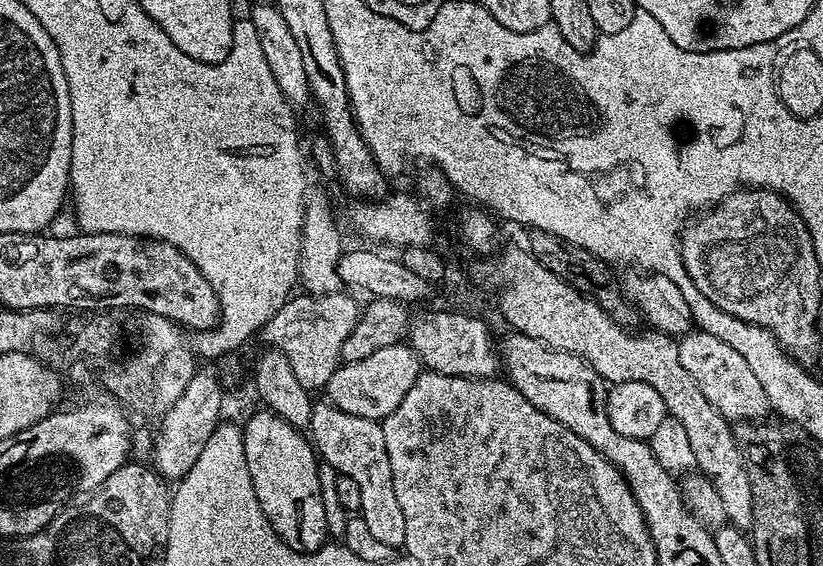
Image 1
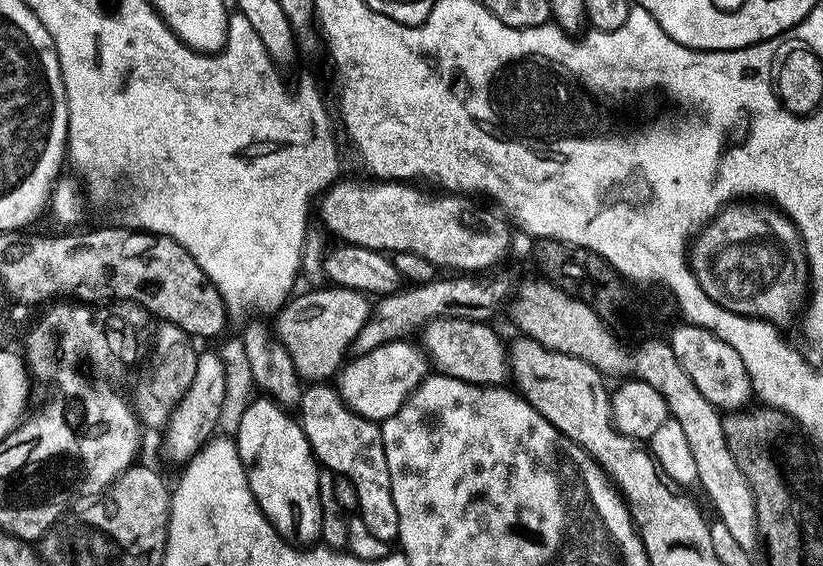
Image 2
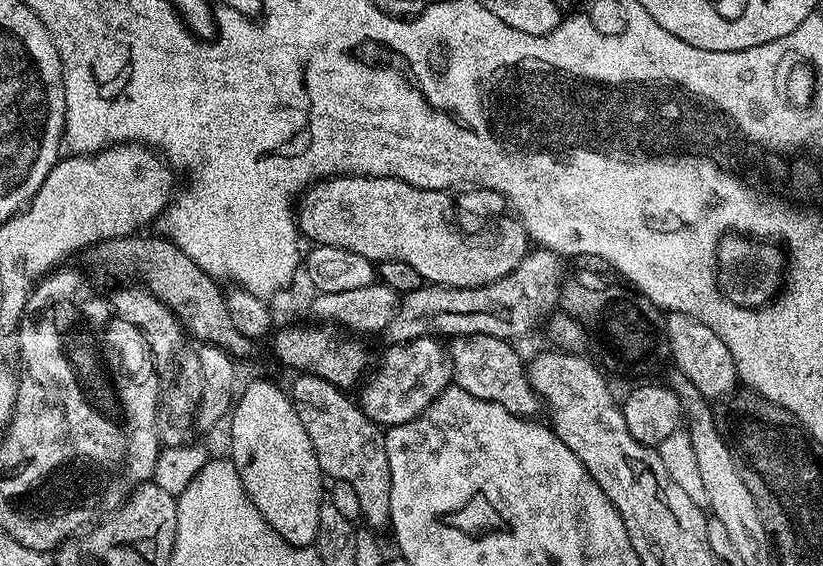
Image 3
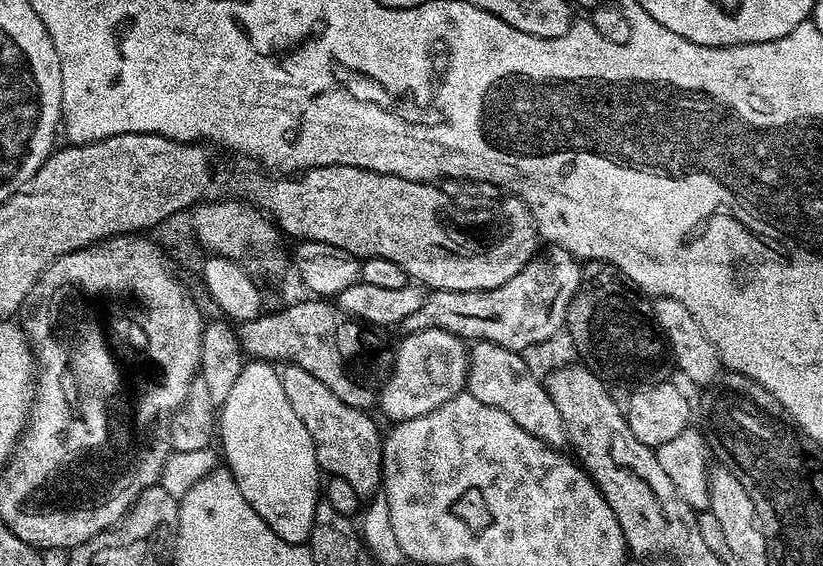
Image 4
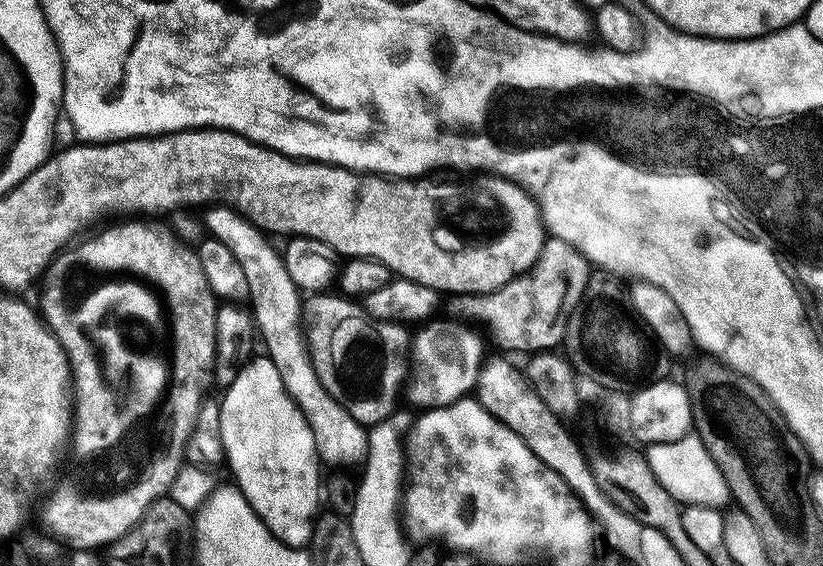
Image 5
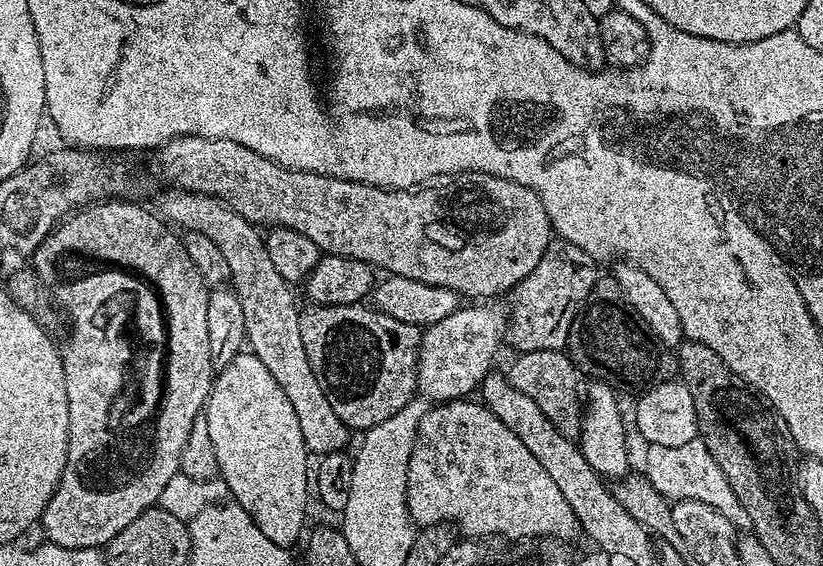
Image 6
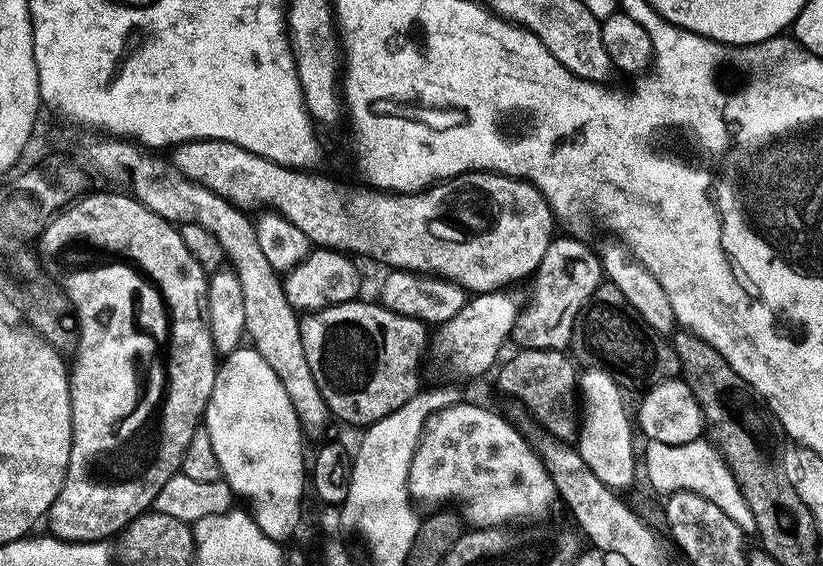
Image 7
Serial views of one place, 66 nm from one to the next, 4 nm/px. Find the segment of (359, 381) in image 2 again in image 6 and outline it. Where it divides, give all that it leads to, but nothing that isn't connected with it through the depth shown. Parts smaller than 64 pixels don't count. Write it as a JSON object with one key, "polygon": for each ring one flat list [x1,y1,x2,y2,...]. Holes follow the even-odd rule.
{"polygon":[[461,306,454,314,442,318,442,322,427,325,420,337,420,357,416,363,416,392,429,402,451,402,467,397,468,392,477,391,485,376,493,367,496,347,502,344,502,316,492,308,467,308]]}

